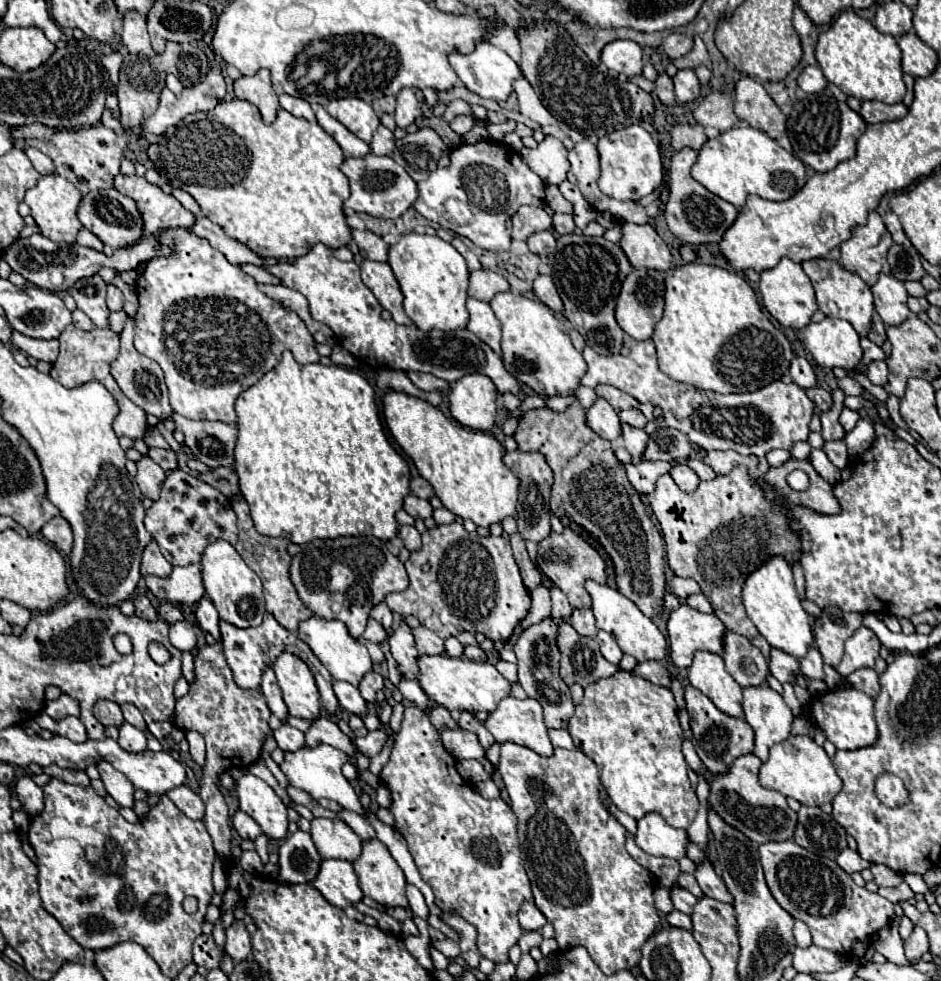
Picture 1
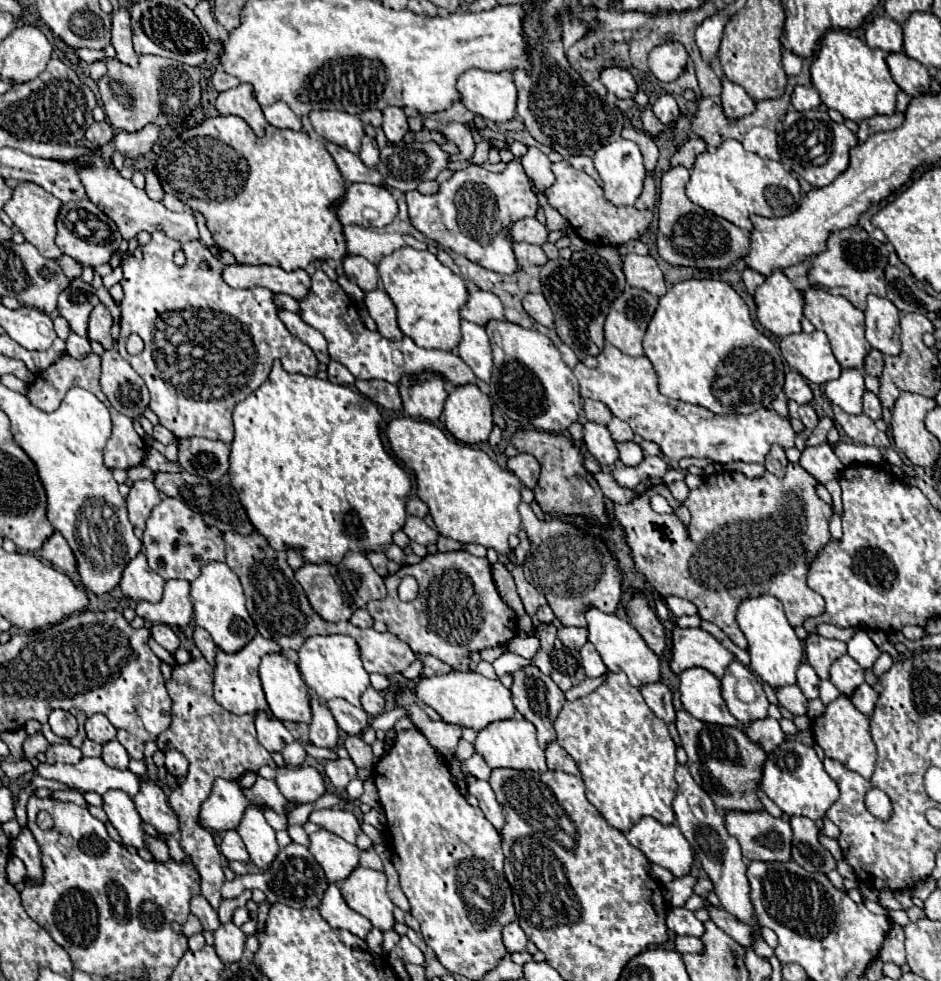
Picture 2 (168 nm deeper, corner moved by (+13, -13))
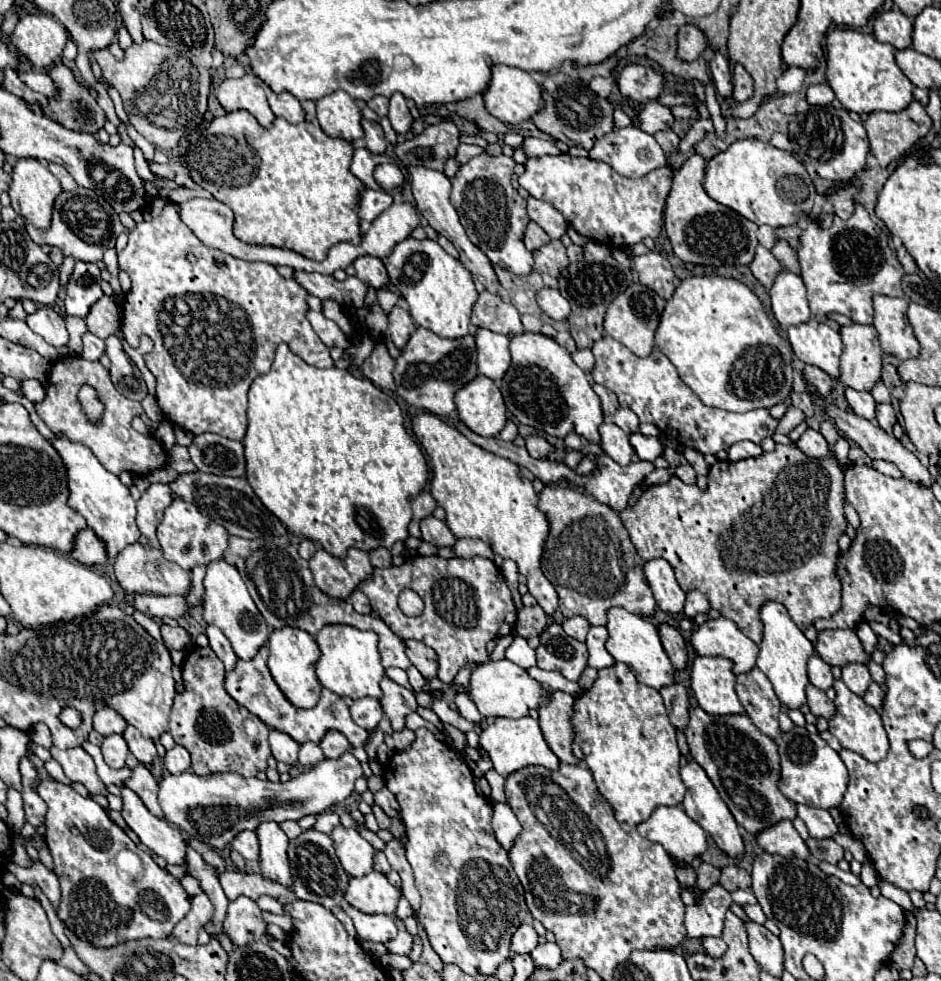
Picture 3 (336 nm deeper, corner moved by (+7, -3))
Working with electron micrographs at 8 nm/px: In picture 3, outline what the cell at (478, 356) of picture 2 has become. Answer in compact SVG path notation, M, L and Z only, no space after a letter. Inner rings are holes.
M477 328L475 340L477 340L479 372L491 380L501 380L511 366L509 338L503 334L495 334L491 330Z

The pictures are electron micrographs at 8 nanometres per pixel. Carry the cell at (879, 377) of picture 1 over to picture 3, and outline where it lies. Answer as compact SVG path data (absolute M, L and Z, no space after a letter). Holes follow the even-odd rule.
M877 404L877 424L887 432L893 434L893 424L897 422L897 416L891 408L891 404Z

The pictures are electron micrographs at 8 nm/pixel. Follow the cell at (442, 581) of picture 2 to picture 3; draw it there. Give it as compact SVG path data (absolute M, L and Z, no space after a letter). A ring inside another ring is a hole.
M411 556L403 566L375 568L371 578L357 586L371 600L373 612L399 636L415 638L431 646L437 654L437 678L451 684L457 672L469 662L487 662L487 642L513 632L517 610L511 592L501 576L501 570L487 558L439 558L439 556ZM411 588L425 602L425 610L417 618L409 618L397 606L399 594Z

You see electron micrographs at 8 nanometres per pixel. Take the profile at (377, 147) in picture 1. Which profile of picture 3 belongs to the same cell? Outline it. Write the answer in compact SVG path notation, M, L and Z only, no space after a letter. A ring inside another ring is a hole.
M363 120L361 122L363 132L365 132L365 146L373 152L373 154L383 154L387 148L387 140L383 136L383 128L379 122L371 122L371 120Z

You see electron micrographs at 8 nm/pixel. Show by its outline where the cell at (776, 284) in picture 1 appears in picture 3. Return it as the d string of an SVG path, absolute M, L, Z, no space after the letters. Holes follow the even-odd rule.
M785 270L779 272L773 288L769 290L769 296L771 296L771 308L775 314L775 320L783 328L803 324L811 318L807 292L799 274L791 274Z

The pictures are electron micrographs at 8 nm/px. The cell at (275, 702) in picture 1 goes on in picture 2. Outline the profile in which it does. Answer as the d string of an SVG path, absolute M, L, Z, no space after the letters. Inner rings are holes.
M259 710L255 712L255 728L259 742L269 750L269 752L279 752L285 744L293 742L291 732L285 728L281 720L271 716L269 710Z

